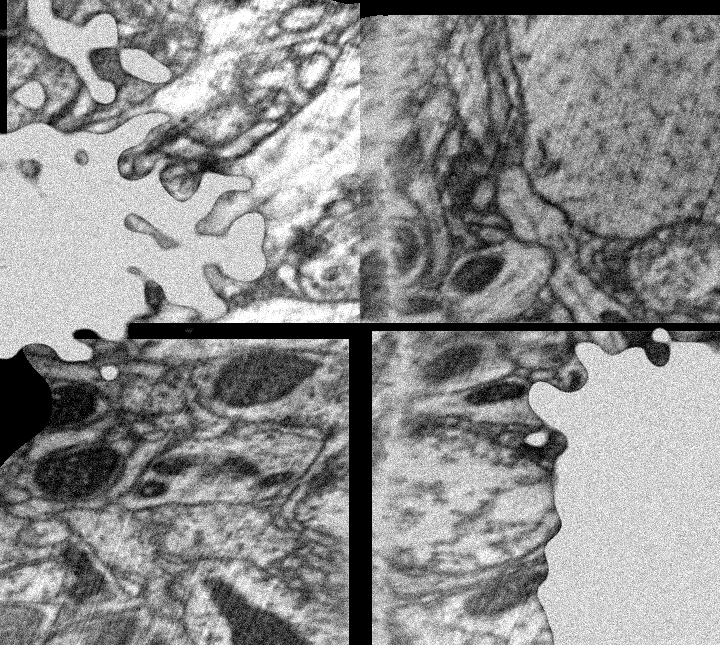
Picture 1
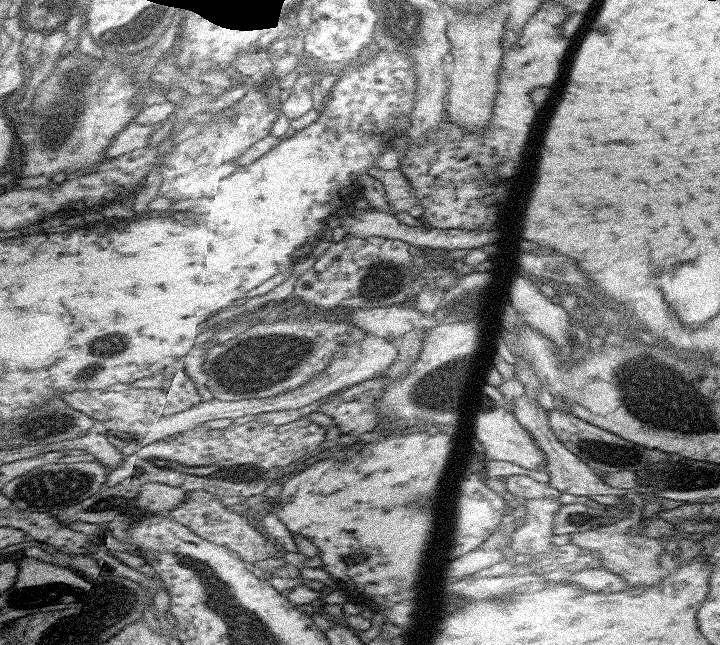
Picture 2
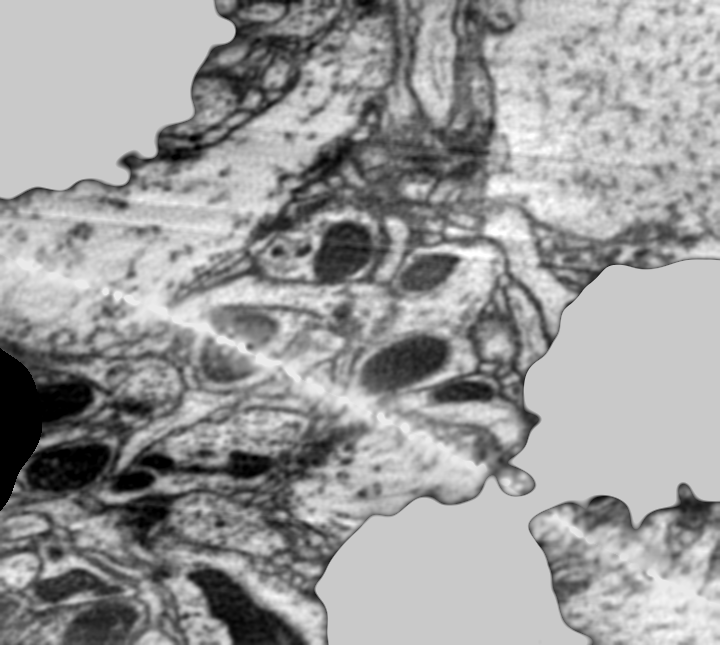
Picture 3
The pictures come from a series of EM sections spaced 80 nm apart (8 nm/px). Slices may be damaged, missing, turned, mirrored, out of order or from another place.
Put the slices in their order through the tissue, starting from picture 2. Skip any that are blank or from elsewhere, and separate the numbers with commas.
2, 3, 1

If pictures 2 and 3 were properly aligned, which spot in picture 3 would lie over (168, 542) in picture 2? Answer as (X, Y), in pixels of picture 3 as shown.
(172, 551)

